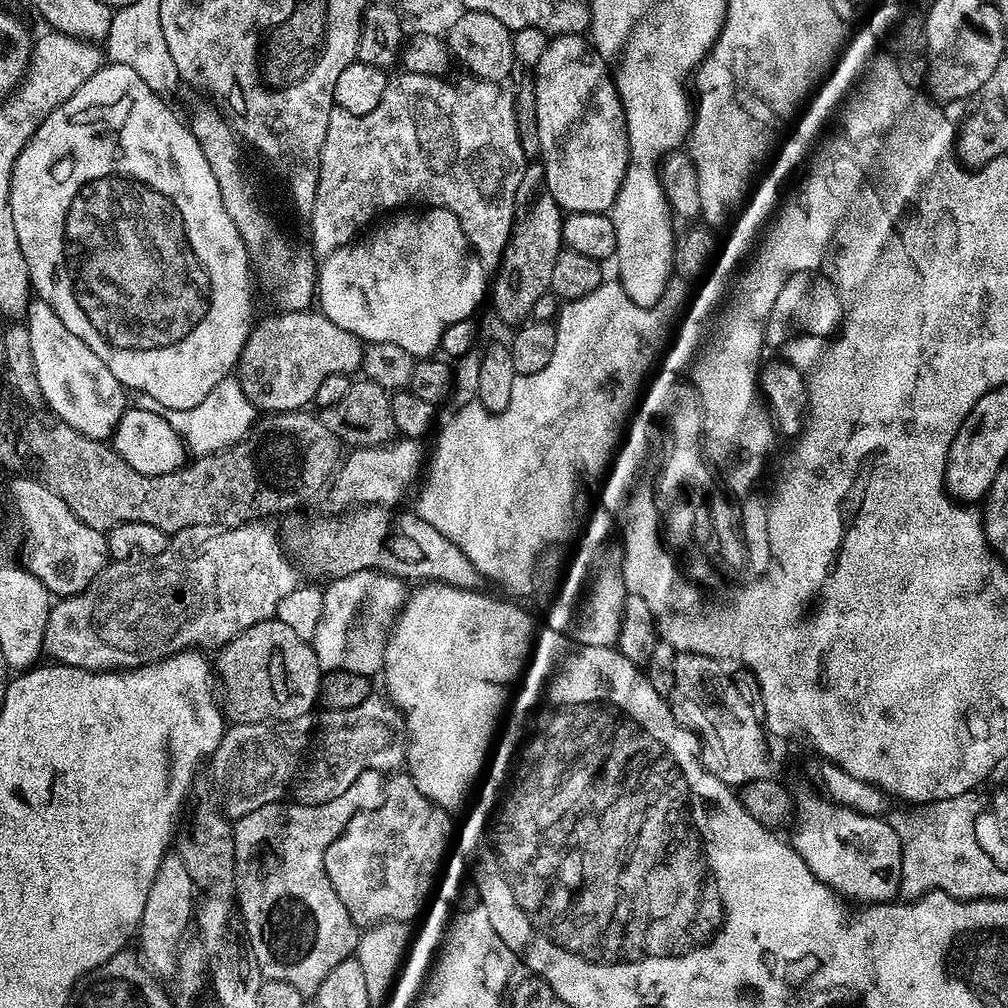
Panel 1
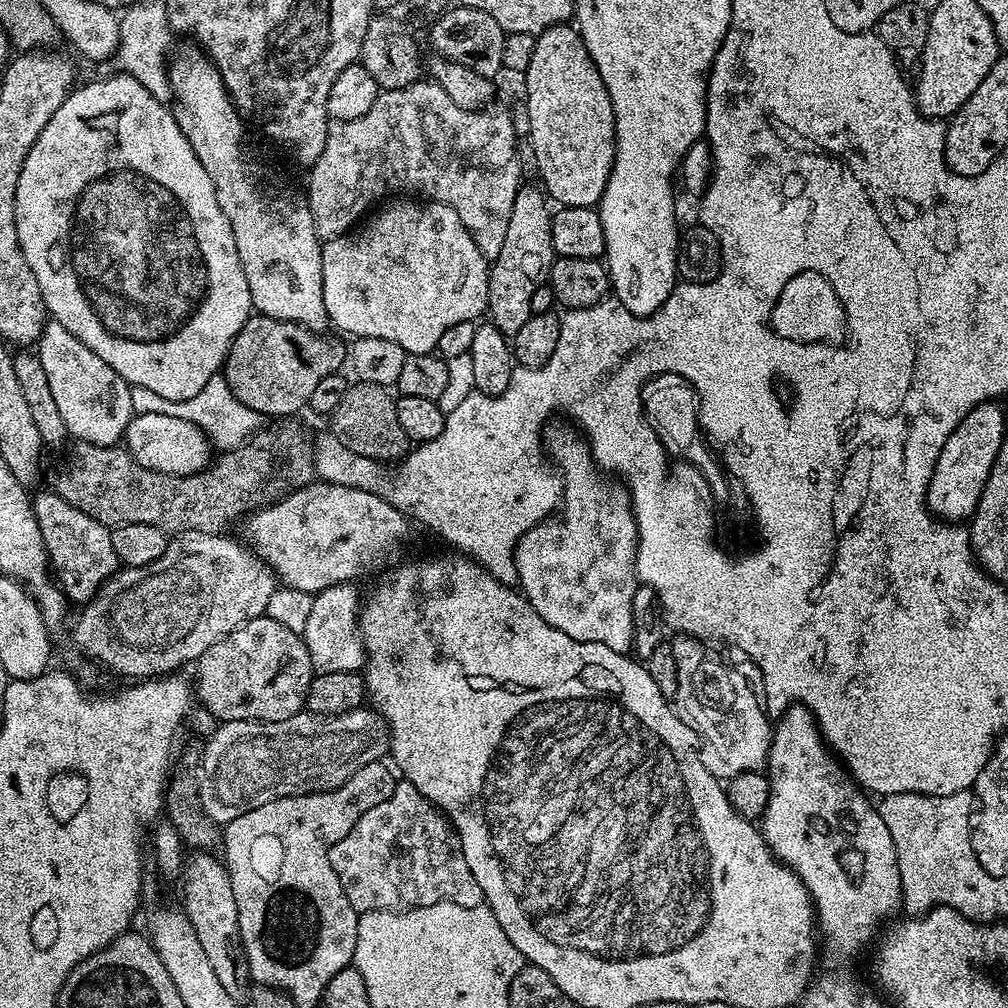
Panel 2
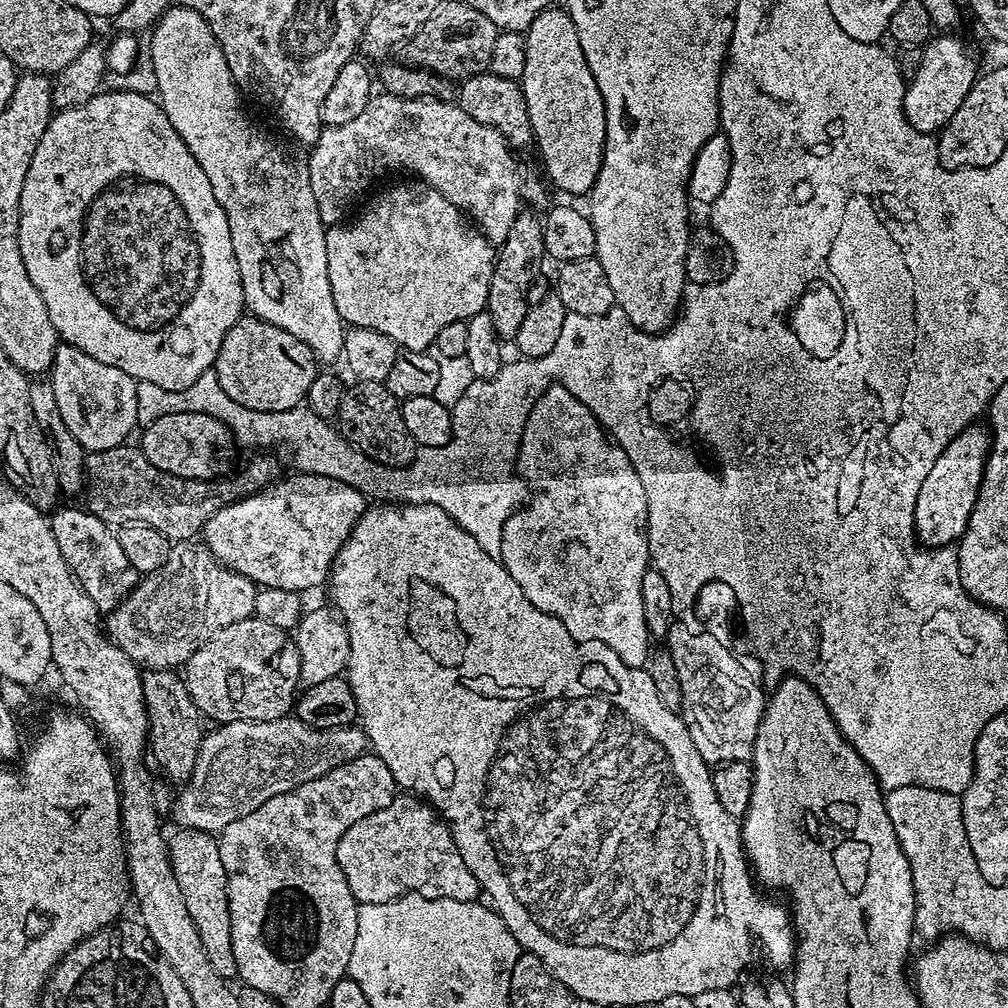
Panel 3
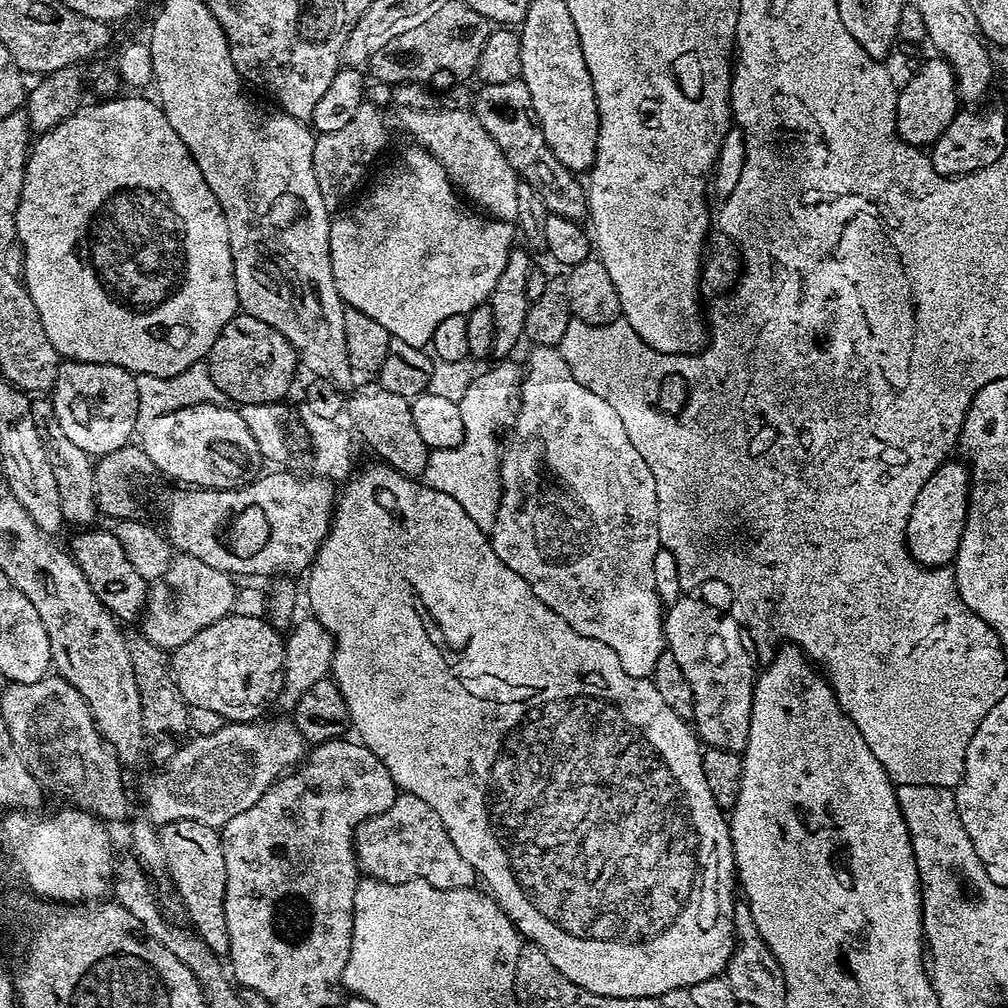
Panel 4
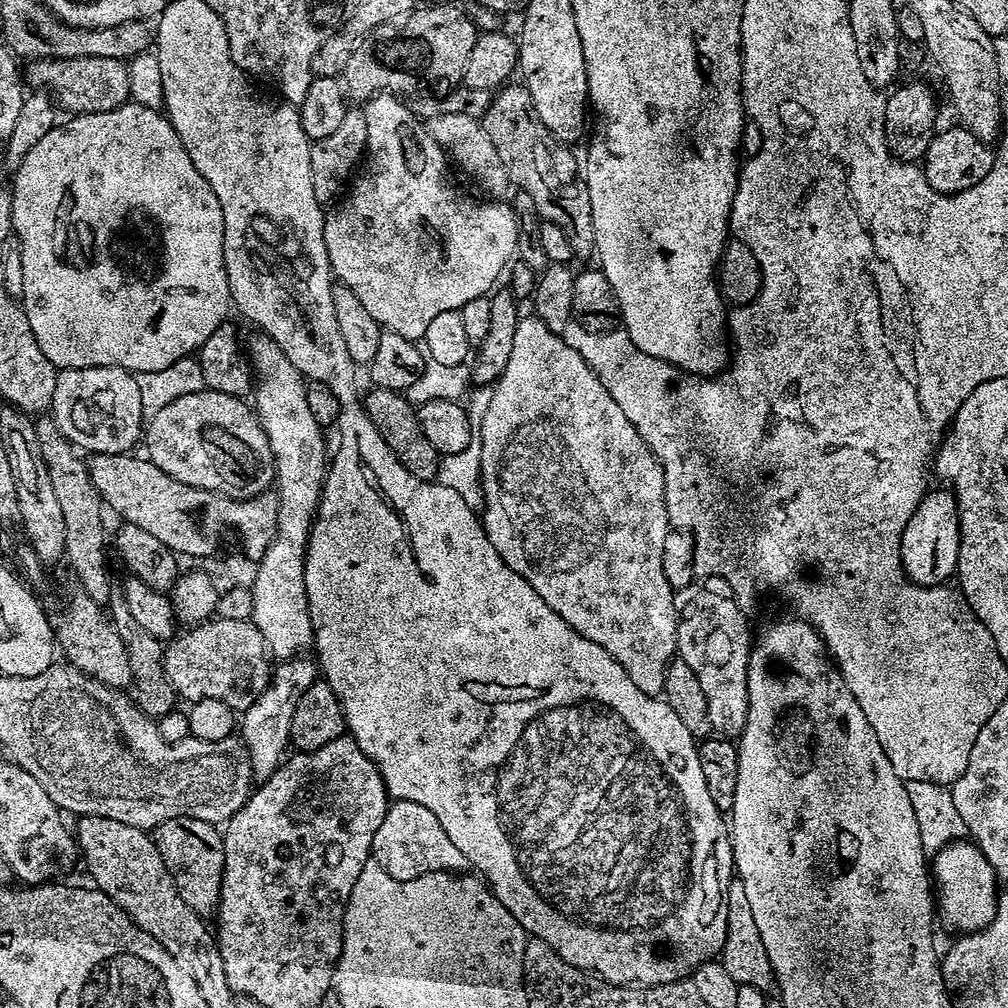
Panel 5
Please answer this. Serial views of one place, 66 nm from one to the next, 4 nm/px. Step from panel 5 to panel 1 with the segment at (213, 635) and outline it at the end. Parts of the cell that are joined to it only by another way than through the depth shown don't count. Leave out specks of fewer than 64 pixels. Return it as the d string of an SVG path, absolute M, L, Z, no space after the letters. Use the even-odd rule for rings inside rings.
M275 618L258 622L250 626L250 630L238 634L230 643L223 645L218 655L220 657L214 660L214 671L222 689L224 715L232 724L267 724L270 720L302 718L317 707L322 675L320 663L311 643L298 638L298 634L294 634L286 622Z

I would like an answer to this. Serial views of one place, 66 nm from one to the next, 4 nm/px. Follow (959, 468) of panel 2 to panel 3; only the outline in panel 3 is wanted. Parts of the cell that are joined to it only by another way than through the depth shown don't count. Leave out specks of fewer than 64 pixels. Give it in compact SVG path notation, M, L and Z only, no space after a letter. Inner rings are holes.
M973 422L953 438L950 446L938 454L938 462L934 462L930 474L926 474L926 482L922 482L922 490L918 490L916 534L925 548L939 550L955 545L970 522L974 502L978 502L978 490L982 486L988 452L992 448L992 433L981 424Z

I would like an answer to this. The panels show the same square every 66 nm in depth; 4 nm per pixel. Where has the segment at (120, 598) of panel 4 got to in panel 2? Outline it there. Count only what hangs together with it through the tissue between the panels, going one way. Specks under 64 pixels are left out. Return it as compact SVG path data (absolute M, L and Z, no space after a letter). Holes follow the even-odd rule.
M55 490L35 493L32 509L38 518L38 530L42 530L42 542L46 546L48 563L54 579L69 601L83 606L99 592L101 586L115 576L121 567L114 554L114 542L109 525L90 518L82 510L70 506Z

